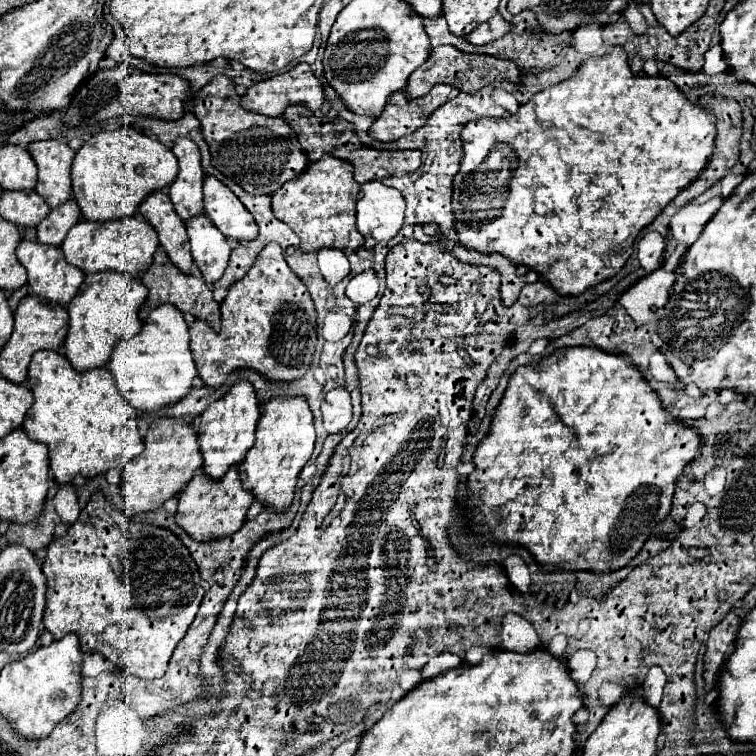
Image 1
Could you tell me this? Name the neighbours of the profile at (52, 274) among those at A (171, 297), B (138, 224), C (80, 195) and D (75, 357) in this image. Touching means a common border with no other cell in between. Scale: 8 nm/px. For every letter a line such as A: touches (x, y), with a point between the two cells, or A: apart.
A: apart
B: touches (69, 262)
C: apart
D: touches (77, 290)

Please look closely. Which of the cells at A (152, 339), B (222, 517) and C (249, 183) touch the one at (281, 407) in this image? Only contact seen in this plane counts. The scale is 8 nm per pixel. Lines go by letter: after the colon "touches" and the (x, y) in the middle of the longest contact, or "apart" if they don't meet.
A: apart
B: touches (244, 485)
C: apart

